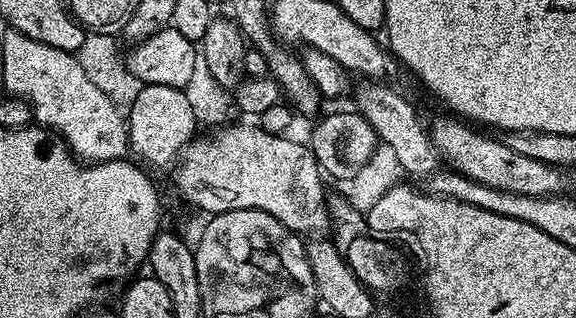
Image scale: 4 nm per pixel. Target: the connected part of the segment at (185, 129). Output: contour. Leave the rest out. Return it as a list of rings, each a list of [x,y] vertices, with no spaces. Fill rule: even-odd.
[[[143,85],[135,102],[128,107],[129,149],[135,159],[143,158],[138,160],[147,167],[173,167],[195,137],[194,128],[196,121],[185,89]]]

